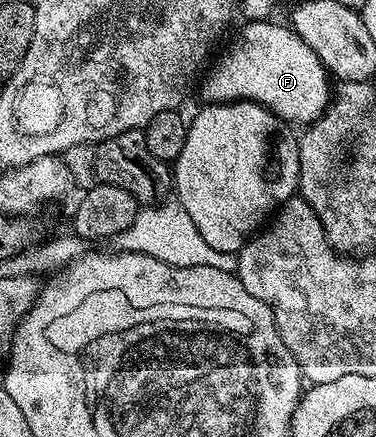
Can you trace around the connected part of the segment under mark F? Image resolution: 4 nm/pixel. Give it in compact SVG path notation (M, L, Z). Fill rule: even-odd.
M275 21L247 22L246 28L235 37L230 43L230 48L218 59L218 64L205 72L202 83L203 104L212 103L234 103L237 101L247 101L258 103L262 107L267 107L272 114L287 124L302 123L309 125L315 123L317 119L326 111L326 106L332 102L332 79L328 74L325 64L322 63L318 54L301 39L294 28L289 25L274 23Z

